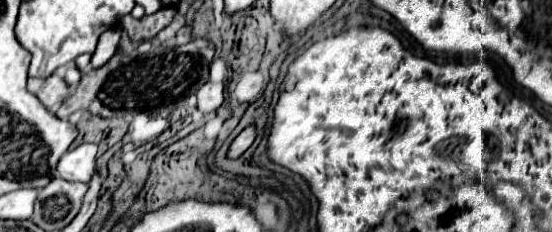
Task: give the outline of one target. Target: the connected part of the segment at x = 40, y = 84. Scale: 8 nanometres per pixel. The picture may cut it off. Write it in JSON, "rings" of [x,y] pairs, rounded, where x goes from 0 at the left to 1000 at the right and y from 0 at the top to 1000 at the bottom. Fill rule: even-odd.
{"rings":[[[100,310],[85,345],[82,336],[53,336],[49,362],[53,397],[63,405],[85,474],[103,483],[103,466],[114,448],[114,431],[125,414],[125,362]]]}

